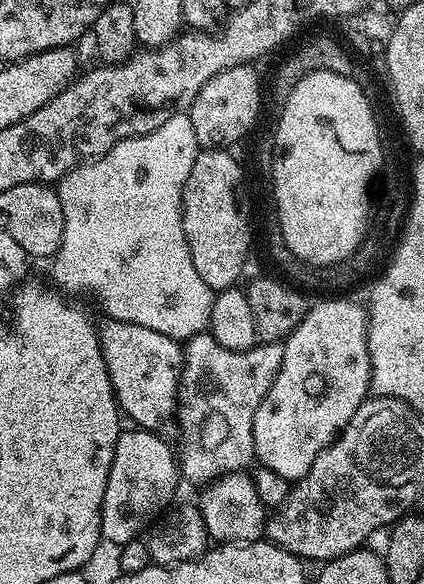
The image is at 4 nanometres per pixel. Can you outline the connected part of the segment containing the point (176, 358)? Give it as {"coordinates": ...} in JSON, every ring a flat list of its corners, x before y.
{"coordinates":[[112,319,106,320,106,325,103,324,99,329,99,336,101,338,101,350,103,351,103,359,107,363,107,371,109,372,109,378,111,379,111,387,113,388,113,394,117,397,117,404,124,416,129,417,134,426,142,429,152,429,154,431,164,430,164,425,169,420,174,420,175,414,179,409,179,386,181,383,181,367,183,364,183,349,179,344,178,338,168,337,167,335,159,335,159,331,151,331,151,327,139,327,139,323,127,323,126,321,114,321]]}

